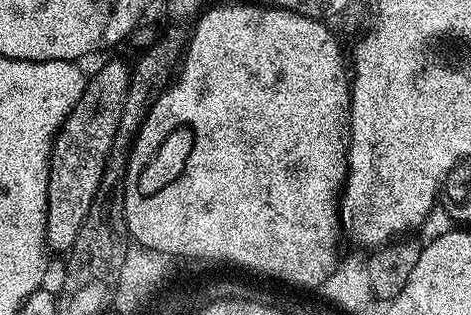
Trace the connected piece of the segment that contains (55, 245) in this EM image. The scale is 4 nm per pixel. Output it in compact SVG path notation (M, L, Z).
M119 58L105 63L95 75L88 77L81 100L77 100L55 136L47 185L47 244L52 251L70 251L77 232L81 232L81 224L85 224L85 216L89 216L89 204L93 204L93 196L97 196L97 184L101 184L105 160L113 148L117 124L121 124L121 112L125 112L130 79L128 63Z

